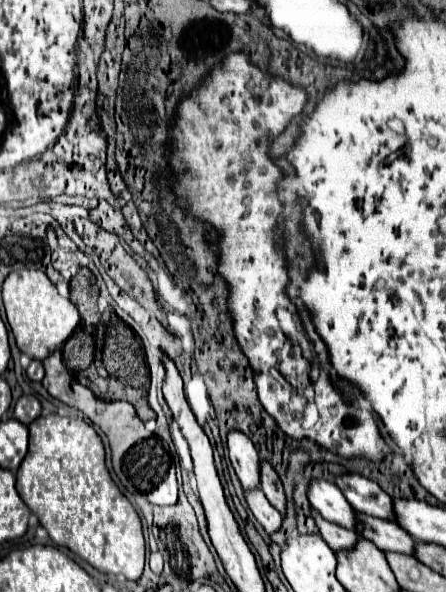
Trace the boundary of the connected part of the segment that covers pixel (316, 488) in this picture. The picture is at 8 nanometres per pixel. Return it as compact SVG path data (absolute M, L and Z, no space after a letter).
M310 479L308 501L316 511L322 513L324 519L338 523L346 529L354 529L354 525L356 525L354 509L350 507L346 497L340 493L340 489L332 481Z

